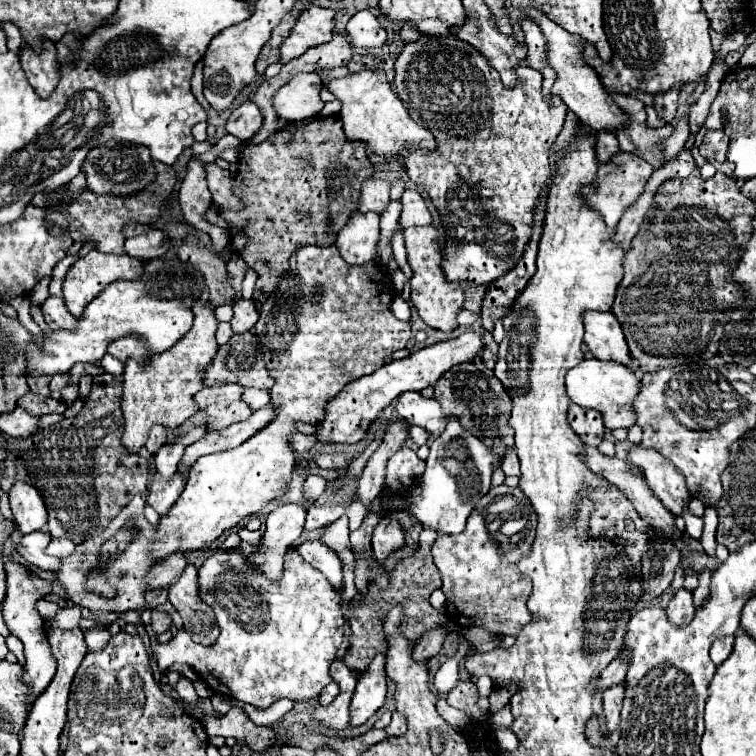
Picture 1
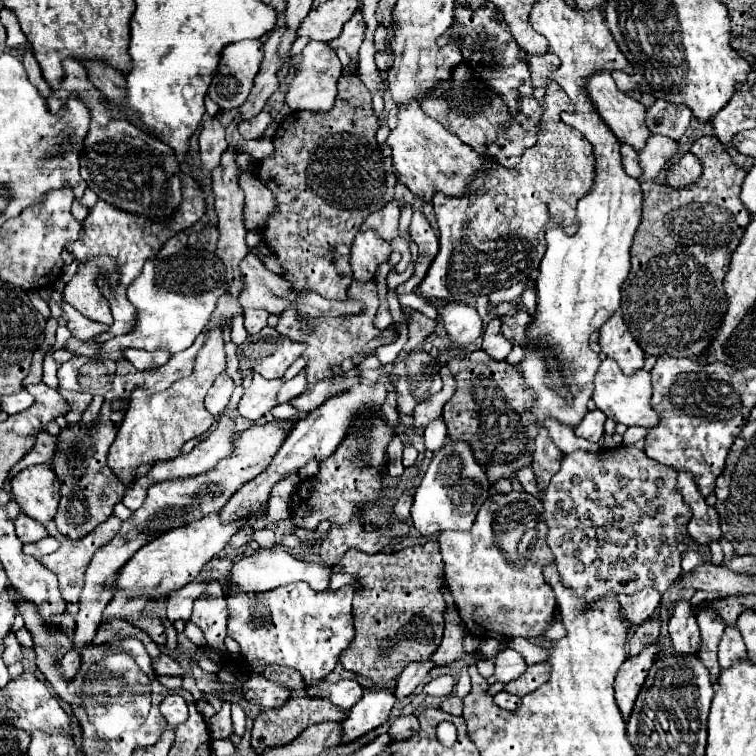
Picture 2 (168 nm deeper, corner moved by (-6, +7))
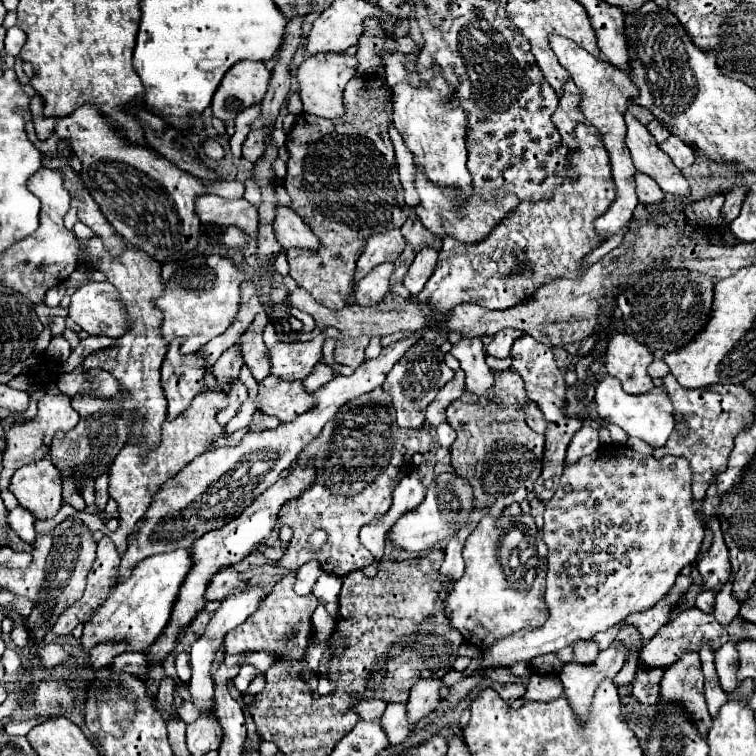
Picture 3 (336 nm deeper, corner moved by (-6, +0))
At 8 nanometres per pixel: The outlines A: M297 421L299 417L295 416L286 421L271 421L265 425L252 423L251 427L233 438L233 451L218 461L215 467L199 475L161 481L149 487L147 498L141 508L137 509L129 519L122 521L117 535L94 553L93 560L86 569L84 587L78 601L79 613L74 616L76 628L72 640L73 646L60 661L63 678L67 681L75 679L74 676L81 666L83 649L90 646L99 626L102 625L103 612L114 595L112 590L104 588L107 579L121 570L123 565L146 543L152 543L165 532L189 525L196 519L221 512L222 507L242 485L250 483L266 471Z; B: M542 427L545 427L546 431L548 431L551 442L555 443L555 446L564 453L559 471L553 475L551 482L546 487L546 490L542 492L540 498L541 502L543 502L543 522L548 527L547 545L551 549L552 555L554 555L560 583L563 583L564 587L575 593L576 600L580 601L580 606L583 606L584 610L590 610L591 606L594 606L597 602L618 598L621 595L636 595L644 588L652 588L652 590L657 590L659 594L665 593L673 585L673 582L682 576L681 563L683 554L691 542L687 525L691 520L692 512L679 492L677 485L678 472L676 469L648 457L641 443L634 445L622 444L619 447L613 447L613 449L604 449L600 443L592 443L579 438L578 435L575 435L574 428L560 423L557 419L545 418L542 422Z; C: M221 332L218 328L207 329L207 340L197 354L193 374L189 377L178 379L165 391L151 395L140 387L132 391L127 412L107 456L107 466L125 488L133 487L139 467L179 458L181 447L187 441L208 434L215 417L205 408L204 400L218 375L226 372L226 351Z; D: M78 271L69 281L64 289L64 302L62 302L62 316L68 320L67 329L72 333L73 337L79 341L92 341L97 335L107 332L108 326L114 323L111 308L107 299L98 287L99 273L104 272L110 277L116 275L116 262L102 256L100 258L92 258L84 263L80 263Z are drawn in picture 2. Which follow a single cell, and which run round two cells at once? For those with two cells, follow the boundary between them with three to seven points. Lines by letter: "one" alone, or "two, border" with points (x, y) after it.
A: one
B: two, border (603, 448), (597, 451), (576, 449), (564, 454)
C: one
D: two, border (64, 302), (70, 304), (88, 318), (108, 325)

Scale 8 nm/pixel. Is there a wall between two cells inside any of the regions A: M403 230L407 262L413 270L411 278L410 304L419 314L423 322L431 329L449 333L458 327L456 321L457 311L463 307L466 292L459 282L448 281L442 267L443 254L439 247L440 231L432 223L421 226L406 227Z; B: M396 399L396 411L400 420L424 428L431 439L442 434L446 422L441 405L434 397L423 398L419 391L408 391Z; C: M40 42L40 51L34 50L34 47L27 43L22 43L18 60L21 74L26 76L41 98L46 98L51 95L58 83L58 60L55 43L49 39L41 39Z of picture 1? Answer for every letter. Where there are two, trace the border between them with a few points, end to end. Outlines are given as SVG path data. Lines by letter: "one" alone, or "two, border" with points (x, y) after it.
A: one
B: one
C: one

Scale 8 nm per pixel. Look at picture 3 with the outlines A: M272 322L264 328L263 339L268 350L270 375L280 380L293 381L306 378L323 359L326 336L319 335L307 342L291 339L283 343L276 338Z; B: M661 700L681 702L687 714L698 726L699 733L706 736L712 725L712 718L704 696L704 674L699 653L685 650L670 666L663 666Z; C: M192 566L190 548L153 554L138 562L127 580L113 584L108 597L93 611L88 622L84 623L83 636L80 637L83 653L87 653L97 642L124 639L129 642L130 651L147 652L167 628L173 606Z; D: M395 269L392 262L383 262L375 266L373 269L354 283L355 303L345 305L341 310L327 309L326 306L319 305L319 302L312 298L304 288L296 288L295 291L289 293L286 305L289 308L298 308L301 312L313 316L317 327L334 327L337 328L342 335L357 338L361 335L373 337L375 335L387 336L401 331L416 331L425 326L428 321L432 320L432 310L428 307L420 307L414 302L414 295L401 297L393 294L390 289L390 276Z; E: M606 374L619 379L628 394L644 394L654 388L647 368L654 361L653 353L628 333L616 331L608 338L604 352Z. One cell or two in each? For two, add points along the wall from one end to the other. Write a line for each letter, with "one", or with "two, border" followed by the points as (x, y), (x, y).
A: one
B: one
C: one
D: two, border (390, 291), (376, 304), (366, 306), (356, 304)
E: one

